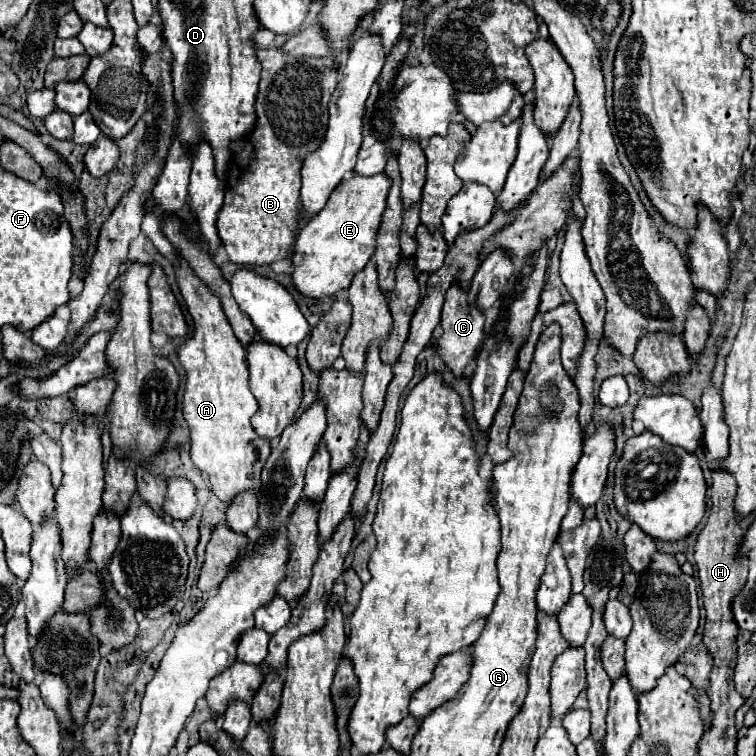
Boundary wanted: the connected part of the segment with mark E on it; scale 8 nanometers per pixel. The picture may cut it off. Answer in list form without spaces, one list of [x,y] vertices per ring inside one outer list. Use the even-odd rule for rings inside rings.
[[[384,173],[372,177],[348,177],[330,195],[328,203],[316,217],[302,225],[292,253],[292,285],[298,293],[324,299],[334,297],[340,289],[348,289],[354,273],[364,269],[376,251],[376,229],[384,213],[390,179]]]

